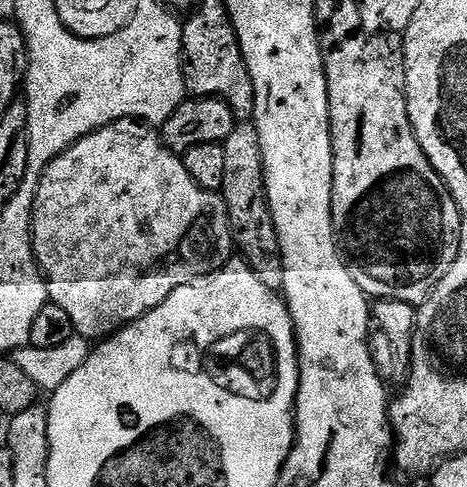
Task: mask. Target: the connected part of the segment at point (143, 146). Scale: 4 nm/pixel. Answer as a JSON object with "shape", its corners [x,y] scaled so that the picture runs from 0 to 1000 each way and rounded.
{"shape":[[[251,246],[244,255],[223,259],[180,283],[171,283],[152,304],[137,308],[90,353],[90,372],[81,394],[73,402],[73,526],[81,534],[81,546],[99,569],[99,591],[107,600],[107,616],[135,632],[154,653],[154,669],[161,684],[182,690],[195,702],[216,702],[244,684],[268,674],[287,657],[298,657],[308,645],[334,637],[368,595],[409,583],[415,575],[428,575],[443,567],[456,567],[497,530],[503,515],[501,485],[493,476],[493,450],[484,417],[473,400],[463,394],[437,390],[403,357],[403,349],[390,339],[390,320],[366,312],[347,294],[345,277],[323,257],[302,246]]]}

